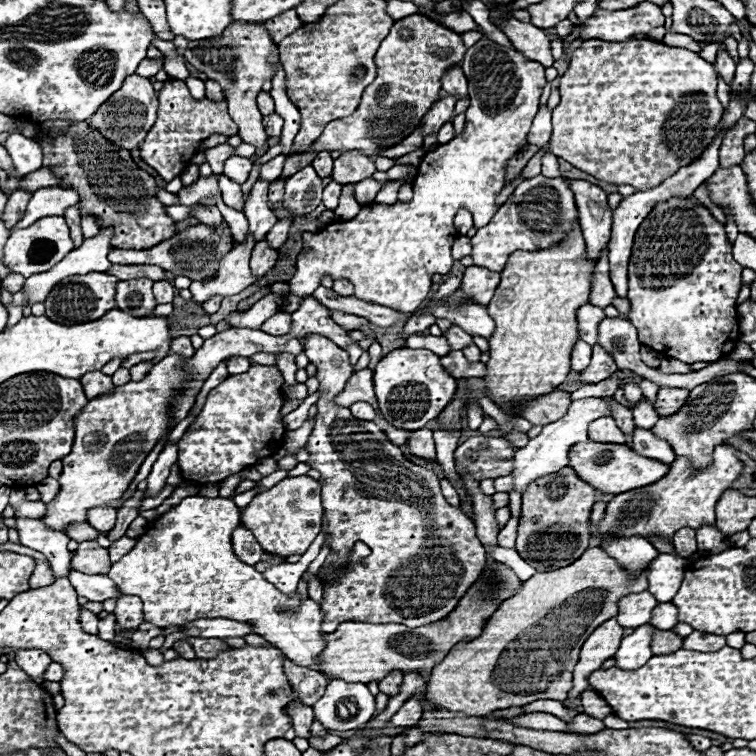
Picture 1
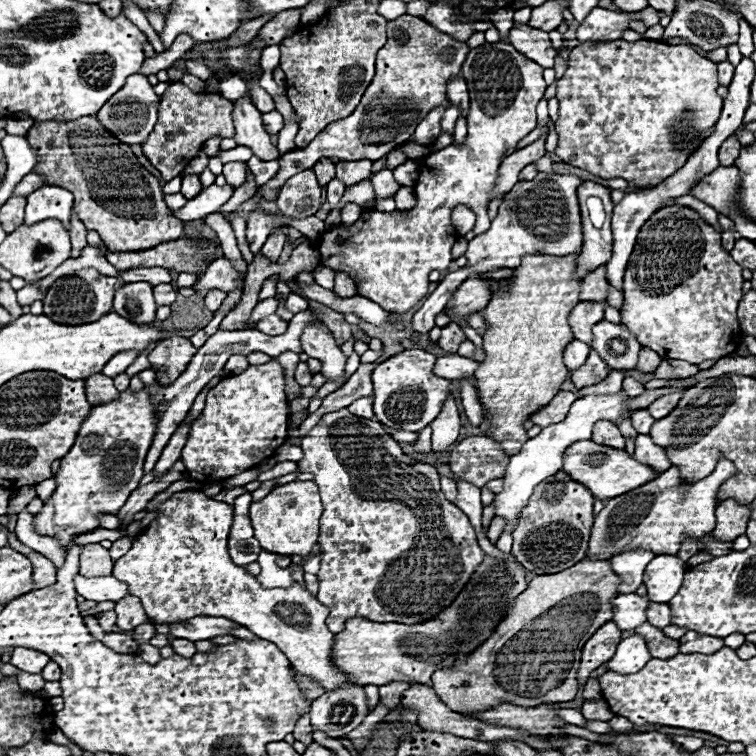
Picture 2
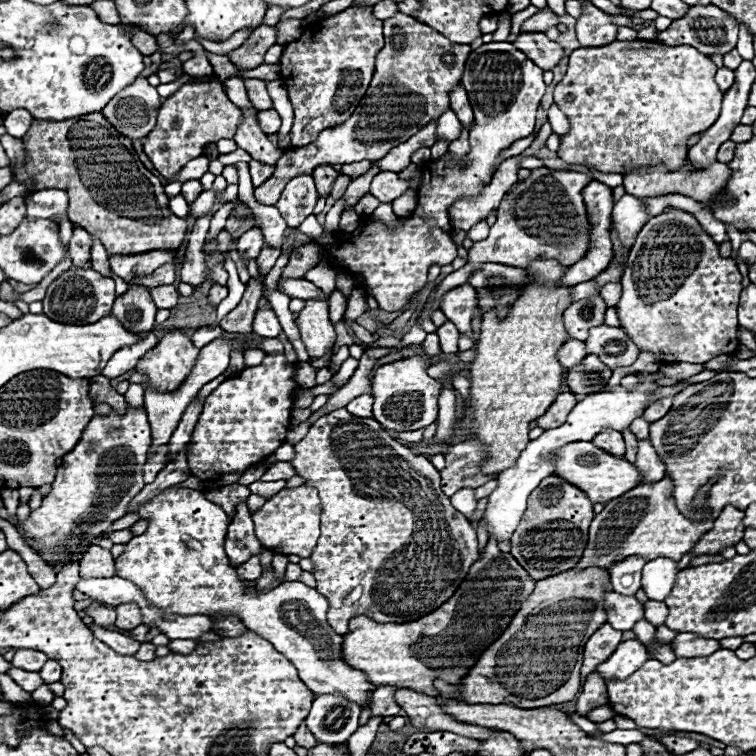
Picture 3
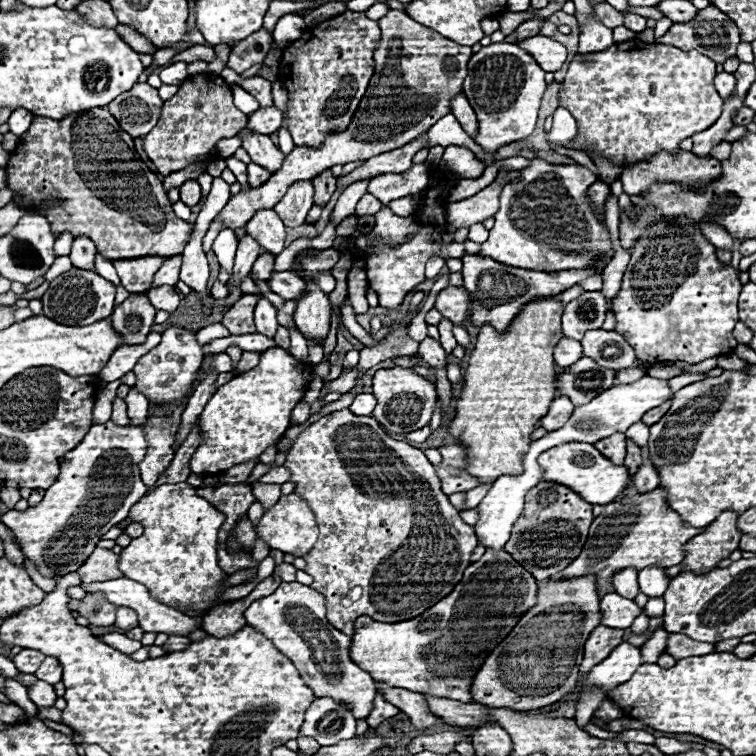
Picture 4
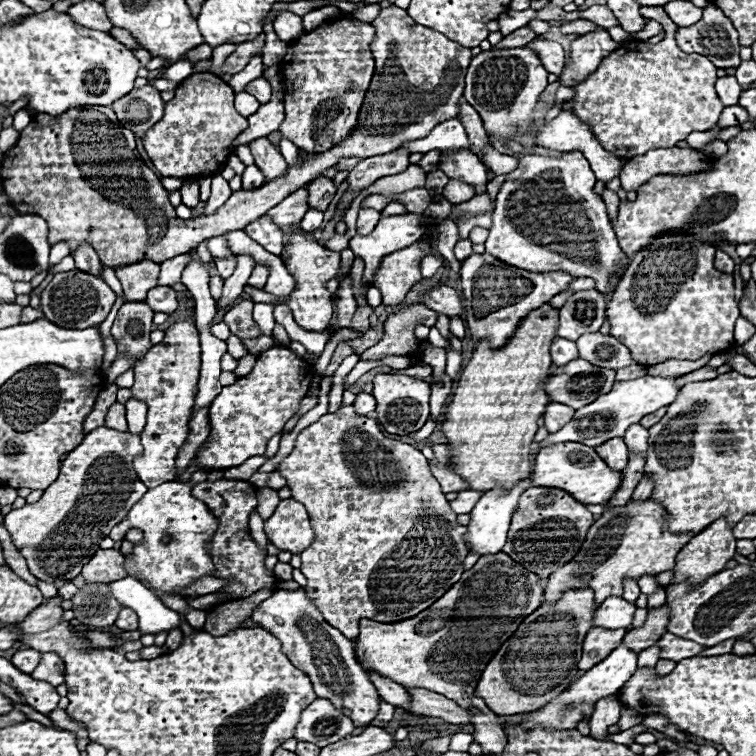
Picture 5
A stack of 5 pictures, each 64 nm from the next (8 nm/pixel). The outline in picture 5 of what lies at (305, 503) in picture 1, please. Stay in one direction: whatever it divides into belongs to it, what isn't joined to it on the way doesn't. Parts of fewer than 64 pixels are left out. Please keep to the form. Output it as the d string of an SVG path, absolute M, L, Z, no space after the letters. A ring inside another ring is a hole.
M292 498L278 504L276 512L264 522L264 532L276 548L292 554L304 552L314 538L304 504Z

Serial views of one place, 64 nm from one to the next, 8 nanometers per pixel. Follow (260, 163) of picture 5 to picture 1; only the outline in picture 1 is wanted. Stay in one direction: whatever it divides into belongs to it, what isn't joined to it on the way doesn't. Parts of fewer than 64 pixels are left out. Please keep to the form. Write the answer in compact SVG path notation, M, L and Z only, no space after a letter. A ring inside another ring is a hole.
M234 22L230 30L226 30L222 36L216 36L204 42L190 42L184 54L194 68L202 70L210 80L216 80L220 86L226 88L234 82L234 86L226 92L228 110L232 120L238 124L238 136L242 138L242 142L256 146L256 150L262 150L268 140L268 134L264 132L264 126L262 126L262 114L256 108L256 96L262 90L262 82L270 80L274 72L280 68L280 64L270 66L266 62L266 56L272 50L276 50L276 44L270 40L264 26ZM214 44L226 44L226 46L214 46Z

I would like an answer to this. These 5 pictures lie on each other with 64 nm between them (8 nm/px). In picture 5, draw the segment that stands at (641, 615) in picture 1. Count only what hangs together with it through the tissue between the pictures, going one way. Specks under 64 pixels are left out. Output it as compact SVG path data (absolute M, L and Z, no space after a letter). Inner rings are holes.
M610 596L594 612L594 626L606 628L606 630L628 628L632 624L634 610L636 610L636 606L630 604L630 602L626 602L624 598Z

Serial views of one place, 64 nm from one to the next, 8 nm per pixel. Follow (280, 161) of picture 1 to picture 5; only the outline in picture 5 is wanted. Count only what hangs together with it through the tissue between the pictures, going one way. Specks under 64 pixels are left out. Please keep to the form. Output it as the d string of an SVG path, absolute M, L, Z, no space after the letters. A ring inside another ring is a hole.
M254 164L246 166L246 170L242 174L242 188L244 190L256 190L258 186L262 186L262 182L264 182L262 172Z

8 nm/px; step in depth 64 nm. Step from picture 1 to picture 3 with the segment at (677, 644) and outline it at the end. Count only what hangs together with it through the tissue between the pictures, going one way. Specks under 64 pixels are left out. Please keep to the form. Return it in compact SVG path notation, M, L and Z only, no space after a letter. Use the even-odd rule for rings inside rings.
M646 618L638 620L638 622L634 624L634 628L632 628L632 632L636 634L636 638L638 638L642 644L652 644L652 640L654 640L654 630L656 630L656 626L652 626ZM662 644L662 646L654 646L654 658L658 658L660 662L674 662L674 652L672 652L672 648L670 648L670 644Z

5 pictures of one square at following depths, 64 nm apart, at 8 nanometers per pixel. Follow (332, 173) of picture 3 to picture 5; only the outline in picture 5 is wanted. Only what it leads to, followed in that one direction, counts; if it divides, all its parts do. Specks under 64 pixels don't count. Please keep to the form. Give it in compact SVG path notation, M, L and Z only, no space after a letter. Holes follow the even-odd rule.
M322 176L322 178L316 178L314 182L310 182L308 186L310 186L310 198L308 200L312 202L312 208L320 210L320 212L326 212L328 204L332 202L332 196L336 192L332 180Z

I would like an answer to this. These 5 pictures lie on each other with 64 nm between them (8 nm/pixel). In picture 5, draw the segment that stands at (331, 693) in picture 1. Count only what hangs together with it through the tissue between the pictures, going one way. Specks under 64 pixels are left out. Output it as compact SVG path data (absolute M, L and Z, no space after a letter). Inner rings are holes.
M316 698L300 716L300 722L294 730L298 742L314 742L316 746L328 746L354 730L354 724L348 716L338 712L328 700Z

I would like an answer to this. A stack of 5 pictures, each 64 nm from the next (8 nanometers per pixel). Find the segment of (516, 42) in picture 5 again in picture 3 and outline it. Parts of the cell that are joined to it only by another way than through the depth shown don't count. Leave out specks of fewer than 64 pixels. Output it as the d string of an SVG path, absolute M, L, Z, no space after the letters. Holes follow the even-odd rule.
M544 8L542 12L534 14L532 18L524 20L522 24L522 32L530 32L530 30L538 30L538 32L544 32L548 30L550 26L556 26L558 20L556 20L556 14L550 10L550 8Z

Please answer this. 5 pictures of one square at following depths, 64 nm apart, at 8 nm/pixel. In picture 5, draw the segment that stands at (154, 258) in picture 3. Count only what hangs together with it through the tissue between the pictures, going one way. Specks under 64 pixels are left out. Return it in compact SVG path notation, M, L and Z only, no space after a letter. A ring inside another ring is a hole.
M146 260L118 268L116 276L122 284L126 302L142 302L146 298L146 292L158 286L158 274L160 274L160 266Z

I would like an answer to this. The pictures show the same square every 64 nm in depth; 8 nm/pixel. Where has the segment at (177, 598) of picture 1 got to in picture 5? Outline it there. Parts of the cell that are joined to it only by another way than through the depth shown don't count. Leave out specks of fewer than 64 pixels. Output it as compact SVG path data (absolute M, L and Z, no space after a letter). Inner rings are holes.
M166 482L156 488L150 488L114 526L110 532L112 540L124 538L124 534L130 528L138 528L144 532L144 542L134 546L134 552L130 558L124 560L124 566L128 570L128 576L132 578L144 578L148 580L156 590L178 594L188 584L202 576L210 576L214 572L214 564L210 554L204 550L204 546L210 542L218 520L208 512L204 502L192 496L192 486L180 484L180 482ZM164 538L170 538L168 544L164 544ZM298 588L294 592L274 592L268 600L260 602L254 608L252 620L282 642L282 652L292 660L296 668L304 670L310 676L318 698L326 698L334 702L338 710L348 712L356 728L370 726L374 714L378 714L380 696L370 678L364 676L364 670L352 652L350 640L322 618L318 608L306 596L304 588Z

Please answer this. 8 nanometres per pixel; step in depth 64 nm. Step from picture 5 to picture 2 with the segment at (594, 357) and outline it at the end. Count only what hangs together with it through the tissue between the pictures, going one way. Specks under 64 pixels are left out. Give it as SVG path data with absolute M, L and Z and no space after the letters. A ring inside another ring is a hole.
M598 322L592 330L594 338L592 338L592 348L598 350L598 354L602 354L602 358L606 358L610 368L618 368L618 370L634 370L636 362L638 362L638 352L640 352L640 344L634 338L634 334L630 334L630 330L622 324L612 324L612 322Z

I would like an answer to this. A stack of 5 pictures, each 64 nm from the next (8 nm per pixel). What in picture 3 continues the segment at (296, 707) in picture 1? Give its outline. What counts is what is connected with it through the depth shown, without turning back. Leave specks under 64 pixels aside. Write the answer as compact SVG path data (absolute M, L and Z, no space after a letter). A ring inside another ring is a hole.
M302 722L302 726L298 728L298 732L294 734L294 740L298 742L298 746L304 746L304 748L308 748L310 750L310 746L316 746L318 742L316 742L316 738L306 730L306 724Z

